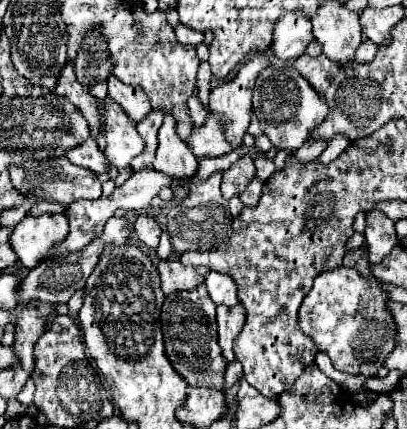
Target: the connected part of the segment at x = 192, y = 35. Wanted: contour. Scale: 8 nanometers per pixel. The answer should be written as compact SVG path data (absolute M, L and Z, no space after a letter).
M179 25L179 27L175 29L175 33L177 33L177 41L179 41L181 45L199 45L199 43L203 43L203 33L201 33L201 31L195 31L195 29L191 29L191 27Z

